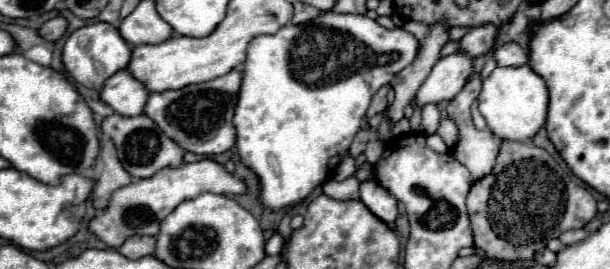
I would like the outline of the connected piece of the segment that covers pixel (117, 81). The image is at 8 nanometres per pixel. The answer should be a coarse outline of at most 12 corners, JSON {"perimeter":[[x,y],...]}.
{"perimeter":[[127,70],[99,98],[123,116],[139,116],[149,92]]}

